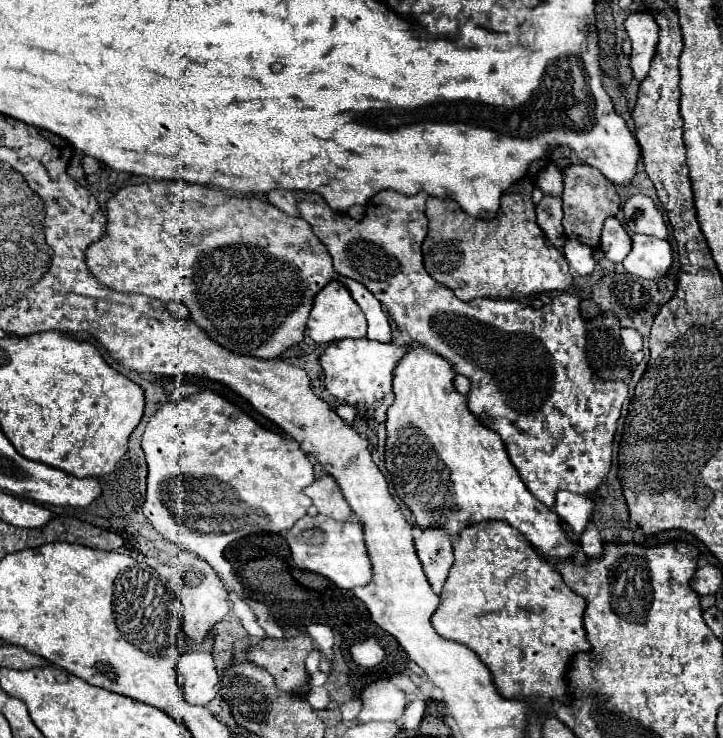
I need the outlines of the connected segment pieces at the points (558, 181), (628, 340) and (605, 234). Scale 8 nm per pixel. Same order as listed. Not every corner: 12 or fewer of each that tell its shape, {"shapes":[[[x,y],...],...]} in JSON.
{"shapes":[[[550,164],[536,184],[544,194],[562,194],[562,172]],[[622,328],[628,352],[642,350],[642,334],[636,328]],[[618,218],[602,228],[600,250],[614,264],[622,262],[632,240]]]}

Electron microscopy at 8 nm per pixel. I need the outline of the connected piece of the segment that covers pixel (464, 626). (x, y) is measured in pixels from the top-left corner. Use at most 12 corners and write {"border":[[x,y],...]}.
{"border":[[502,520],[464,528],[432,616],[504,698],[570,700],[586,600]]}

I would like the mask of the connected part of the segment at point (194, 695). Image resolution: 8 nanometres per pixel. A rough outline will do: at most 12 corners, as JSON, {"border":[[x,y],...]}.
{"border":[[186,652],[178,684],[188,704],[206,706],[218,692],[210,652]]}

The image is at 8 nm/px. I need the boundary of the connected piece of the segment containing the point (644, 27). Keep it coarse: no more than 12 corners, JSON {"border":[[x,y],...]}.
{"border":[[650,10],[632,12],[624,28],[632,40],[632,72],[644,80],[660,28]]}

